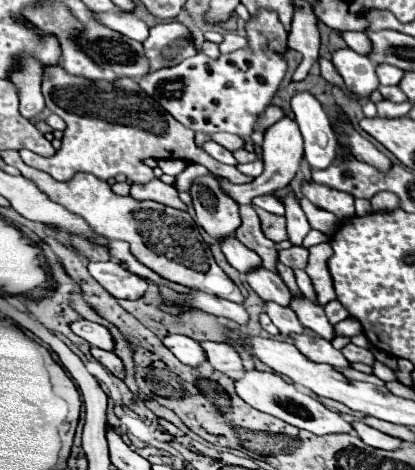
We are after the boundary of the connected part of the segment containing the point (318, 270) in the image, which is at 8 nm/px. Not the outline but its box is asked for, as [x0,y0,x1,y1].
[305,244,335,306]

